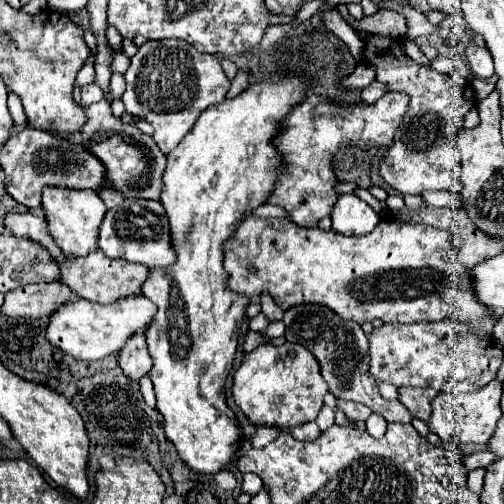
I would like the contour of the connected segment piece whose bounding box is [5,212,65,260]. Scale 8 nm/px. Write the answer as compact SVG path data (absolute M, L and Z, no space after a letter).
M7 214L5 216L5 226L11 234L15 236L27 236L39 244L43 244L57 260L65 260L63 252L57 248L53 238L49 238L49 232L45 230L45 216L39 214Z

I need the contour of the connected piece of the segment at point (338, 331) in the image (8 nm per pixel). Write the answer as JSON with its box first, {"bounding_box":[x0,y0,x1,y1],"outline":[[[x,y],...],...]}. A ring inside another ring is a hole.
{"bounding_box":[285,306,413,424],"outline":[[[295,306],[285,312],[285,340],[305,346],[319,362],[321,374],[329,386],[329,392],[341,400],[353,400],[365,404],[375,414],[381,414],[387,422],[411,424],[413,416],[399,400],[385,400],[379,394],[377,382],[369,372],[369,340],[359,324],[343,320],[325,306]]]}

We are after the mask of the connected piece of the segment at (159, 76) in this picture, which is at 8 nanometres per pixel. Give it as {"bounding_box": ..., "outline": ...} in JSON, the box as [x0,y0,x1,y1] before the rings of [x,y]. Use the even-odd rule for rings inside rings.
{"bounding_box":[121,38,229,156],"outline":[[[175,38],[161,42],[147,40],[131,58],[125,84],[127,88],[121,96],[125,112],[141,116],[153,126],[153,140],[165,156],[193,128],[199,114],[213,104],[221,104],[229,90],[229,80],[217,56],[201,54],[197,48],[189,46],[189,42]]]}

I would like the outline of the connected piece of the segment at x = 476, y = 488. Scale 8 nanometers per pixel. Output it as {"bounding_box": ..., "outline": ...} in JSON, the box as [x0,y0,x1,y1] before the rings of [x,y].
{"bounding_box":[467,468,485,494],"outline":[[[479,468],[479,470],[475,470],[475,472],[471,472],[469,476],[467,476],[467,486],[469,486],[469,490],[473,492],[473,494],[481,494],[481,486],[483,486],[483,476],[485,476],[485,470],[483,468]]]}

